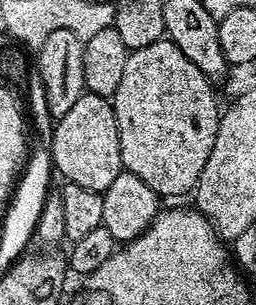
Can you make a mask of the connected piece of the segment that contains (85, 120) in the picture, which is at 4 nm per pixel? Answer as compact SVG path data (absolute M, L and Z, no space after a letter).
M85 90L78 102L70 106L70 111L55 121L50 137L50 151L55 171L59 175L61 172L67 183L103 194L124 167L118 122L111 99Z

